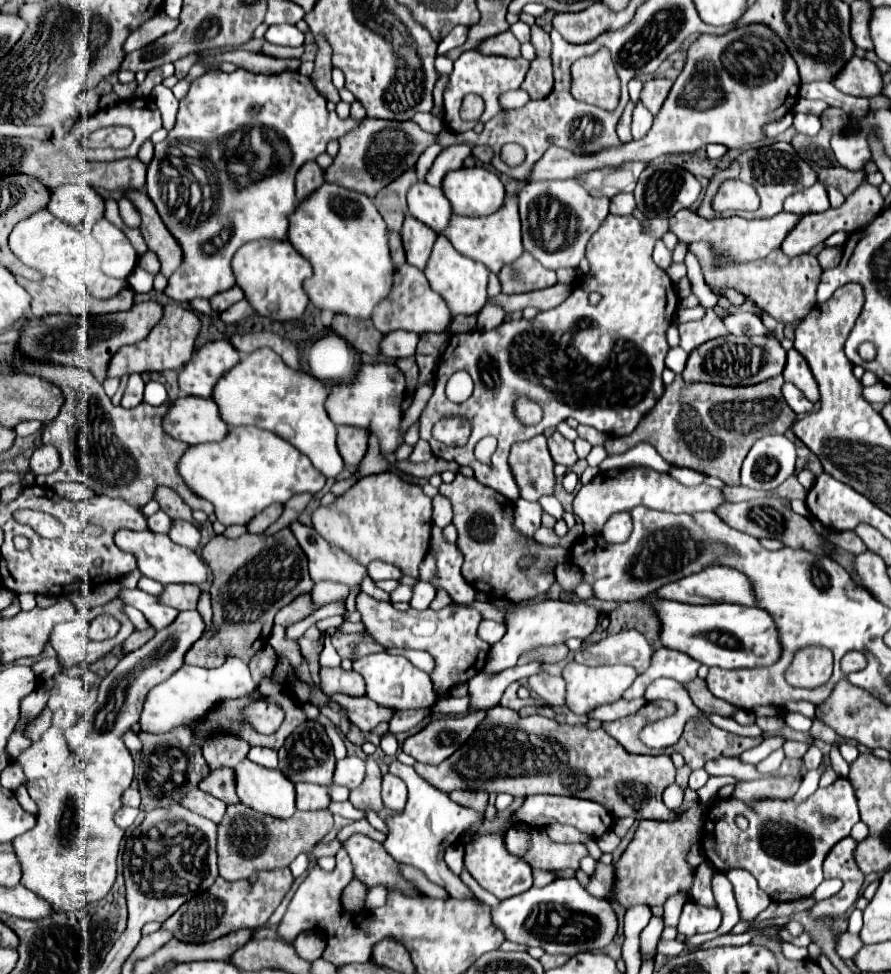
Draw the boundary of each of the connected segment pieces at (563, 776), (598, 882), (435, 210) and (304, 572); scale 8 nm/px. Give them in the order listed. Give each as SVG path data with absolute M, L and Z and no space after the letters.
M494 706L486 712L486 718L480 722L476 732L468 738L460 750L456 750L450 758L446 758L438 766L430 764L414 764L416 772L436 786L442 792L452 790L484 790L484 792L508 792L512 796L532 796L532 794L558 794L558 796L576 796L584 800L594 800L602 804L614 818L632 816L636 820L672 820L676 812L668 810L662 802L662 792L666 786L674 782L674 764L670 756L642 756L626 752L612 736L608 736L602 728L588 730L584 724L558 724L544 716L520 716L518 712Z
M600 860L596 862L596 870L590 876L590 882L586 886L586 890L596 896L596 898L608 898L610 890L612 890L612 876L614 876L614 868L612 864L602 864Z
M418 182L408 190L408 212L440 234L452 216L452 206L440 188Z
M282 528L274 536L266 534L242 534L236 540L228 540L224 536L214 536L202 548L202 560L208 564L212 572L212 628L186 652L184 664L194 664L202 668L218 668L226 658L240 658L242 662L250 662L250 658L268 642L268 634L272 630L274 614L290 604L296 596L312 590L314 582L308 572L308 560L300 544L296 542L290 528Z

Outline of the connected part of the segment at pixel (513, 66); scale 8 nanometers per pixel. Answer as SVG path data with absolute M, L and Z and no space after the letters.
M466 50L462 52L456 62L454 62L454 70L448 76L446 88L444 88L444 122L452 132L466 132L472 130L476 124L474 122L464 122L458 114L462 98L466 94L478 94L484 98L486 102L486 110L482 114L482 124L488 122L492 116L496 116L500 112L500 104L498 104L498 96L506 90L514 90L520 88L526 72L528 72L530 62L526 58L504 58L504 56L484 56L476 50Z

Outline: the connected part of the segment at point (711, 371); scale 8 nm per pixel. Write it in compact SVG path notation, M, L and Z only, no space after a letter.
M726 334L694 348L688 356L682 376L686 382L748 386L780 376L784 370L784 362L786 362L786 350L780 346L776 338L762 338L762 336L740 338L740 336Z

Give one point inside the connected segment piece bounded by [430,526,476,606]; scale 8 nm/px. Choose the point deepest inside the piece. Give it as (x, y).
(448, 557)

